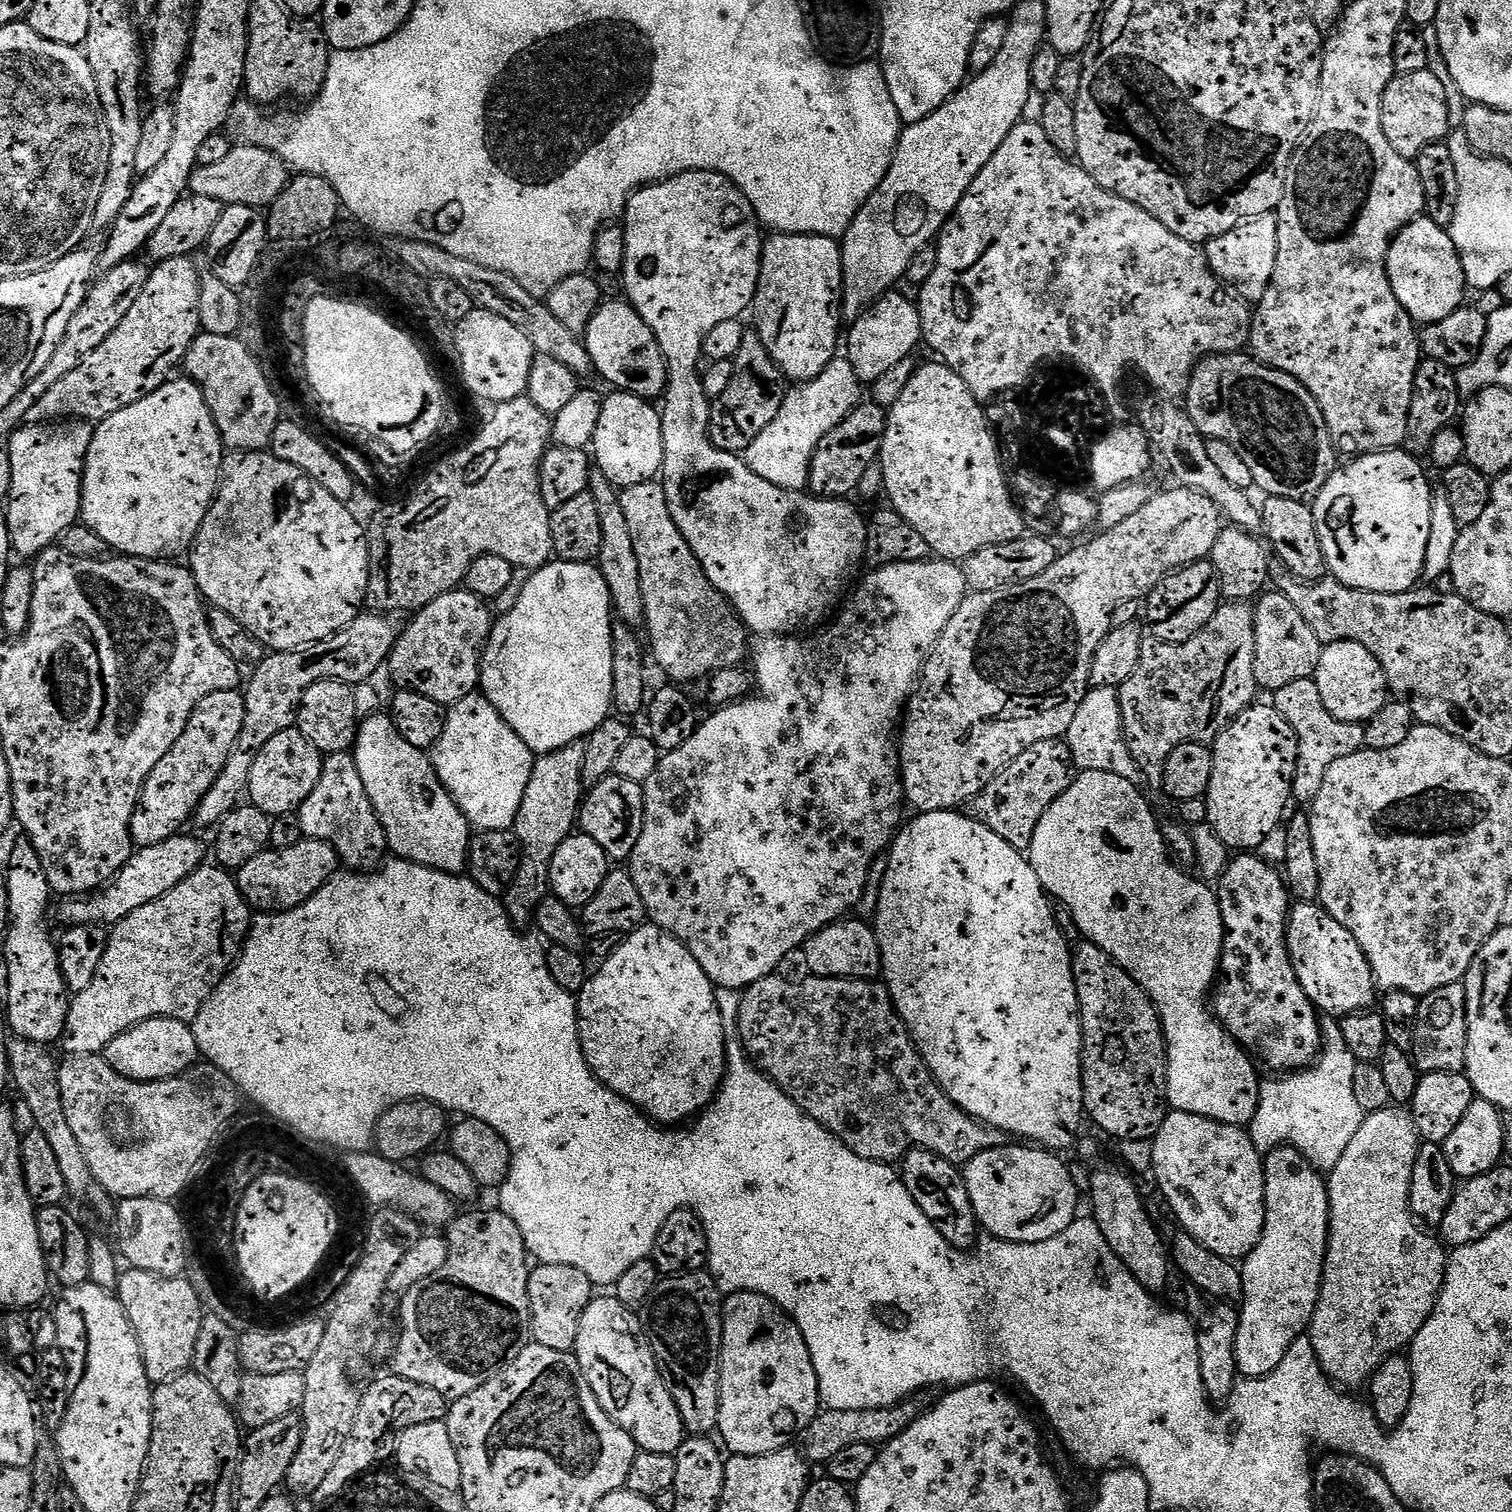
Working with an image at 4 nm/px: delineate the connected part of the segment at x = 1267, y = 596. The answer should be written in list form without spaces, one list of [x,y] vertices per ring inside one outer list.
[[[1268,590],[1254,604],[1254,678],[1257,689],[1274,694],[1290,682],[1315,677],[1322,645],[1314,638],[1314,630],[1306,626],[1306,618],[1298,614],[1294,602],[1282,593]]]

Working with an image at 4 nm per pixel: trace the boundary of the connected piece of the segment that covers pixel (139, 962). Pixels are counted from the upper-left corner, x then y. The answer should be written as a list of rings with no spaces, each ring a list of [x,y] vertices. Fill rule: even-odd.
[[[201,866],[197,872],[190,874],[190,878],[178,882],[174,890],[134,910],[134,914],[111,929],[106,954],[102,954],[94,982],[71,997],[62,1037],[62,1045],[68,1056],[103,1053],[106,1045],[118,1038],[118,1034],[144,1020],[163,1018],[191,1022],[198,1018],[202,1006],[239,960],[254,919],[244,895],[238,890],[233,873],[219,866],[208,867]]]

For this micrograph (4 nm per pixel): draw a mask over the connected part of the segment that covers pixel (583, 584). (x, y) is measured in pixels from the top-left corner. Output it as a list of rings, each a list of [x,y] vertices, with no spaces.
[[[556,558],[529,576],[516,596],[516,605],[492,625],[482,653],[478,688],[532,753],[543,754],[580,744],[613,715],[614,614],[605,578],[595,563]]]

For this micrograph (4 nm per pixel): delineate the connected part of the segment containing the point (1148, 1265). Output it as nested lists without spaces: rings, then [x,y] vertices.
[[[1104,1168],[1101,1172],[1096,1172],[1088,1180],[1088,1196],[1092,1199],[1091,1219],[1095,1220],[1102,1238],[1114,1250],[1114,1254],[1138,1278],[1138,1282],[1143,1288],[1147,1288],[1153,1294],[1160,1294],[1160,1291],[1168,1284],[1168,1264],[1170,1268],[1170,1256],[1164,1252],[1164,1244],[1160,1241],[1160,1236],[1156,1233],[1156,1228],[1152,1225],[1150,1217],[1144,1213],[1144,1204],[1140,1201],[1140,1192],[1136,1189],[1136,1184],[1131,1180],[1131,1175],[1123,1176],[1120,1172],[1115,1172],[1112,1168]]]

